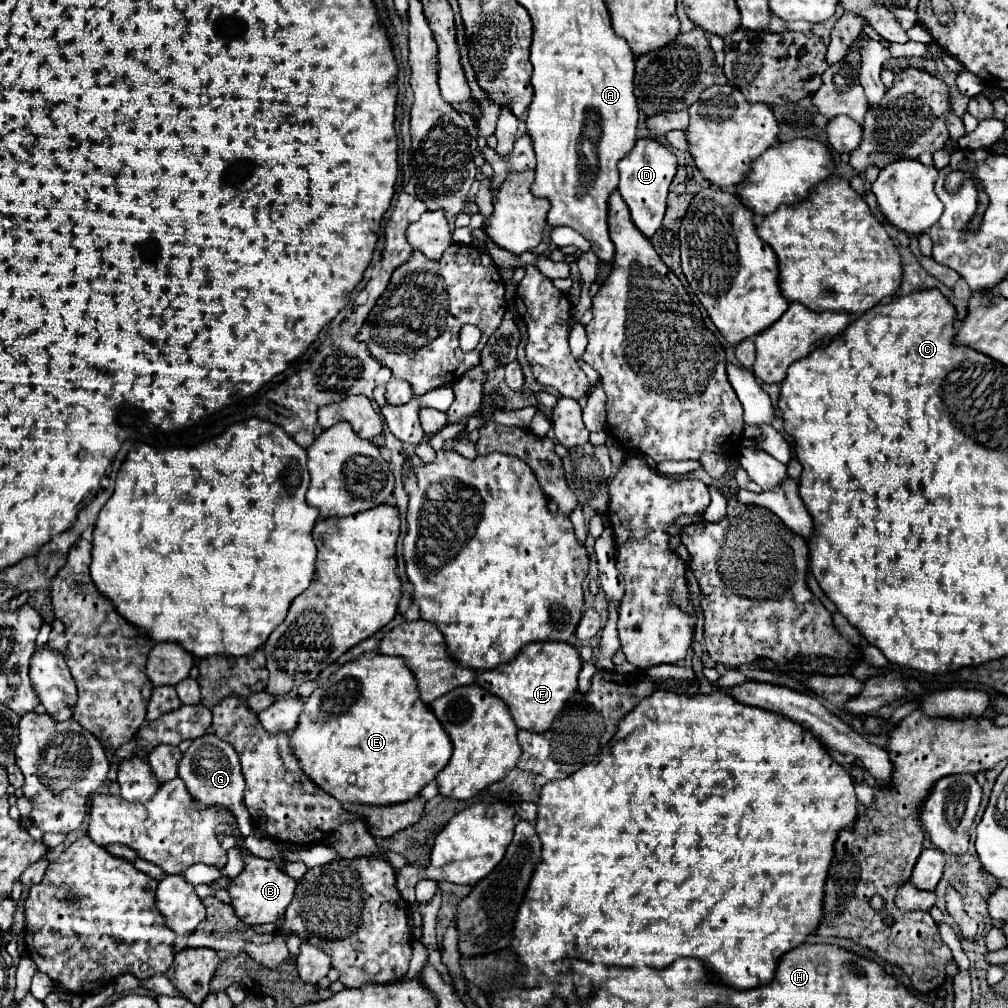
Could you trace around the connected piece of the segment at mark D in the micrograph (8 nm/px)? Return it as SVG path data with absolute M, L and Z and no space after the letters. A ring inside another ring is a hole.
M639 137L633 149L619 163L619 173L621 173L619 193L631 209L633 223L647 237L651 237L661 227L661 221L665 215L667 189L675 177L675 171L677 171L675 153L667 149L663 143L659 143L657 139L647 139L647 137Z

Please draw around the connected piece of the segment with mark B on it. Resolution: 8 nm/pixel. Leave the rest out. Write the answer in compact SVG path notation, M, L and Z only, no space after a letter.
M249 857L243 873L233 879L233 883L229 885L227 891L231 895L231 905L235 907L237 917L249 925L255 925L255 923L279 921L285 915L285 909L293 899L295 885L297 885L297 881L293 877L289 877L281 867L277 867L277 863L273 863L269 859Z

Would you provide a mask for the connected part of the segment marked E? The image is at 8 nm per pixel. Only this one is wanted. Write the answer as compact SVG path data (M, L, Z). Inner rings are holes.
M381 653L361 655L359 659L341 665L337 669L337 673L329 675L313 691L313 695L305 703L303 715L299 717L297 729L291 735L291 747L293 747L293 753L297 755L303 771L307 773L307 777L315 785L319 785L321 789L325 789L325 793L333 795L341 803L361 803L361 805L391 805L391 803L401 803L401 801L409 801L409 799L417 797L419 791L449 763L449 757L453 753L451 751L453 747L451 747L449 735L445 733L443 725L437 721L437 717L435 717L435 713L431 711L429 705L421 705L421 697L417 697L417 683L413 681L413 673L409 673L409 669L405 669L405 661L401 661L401 657L385 657Z

